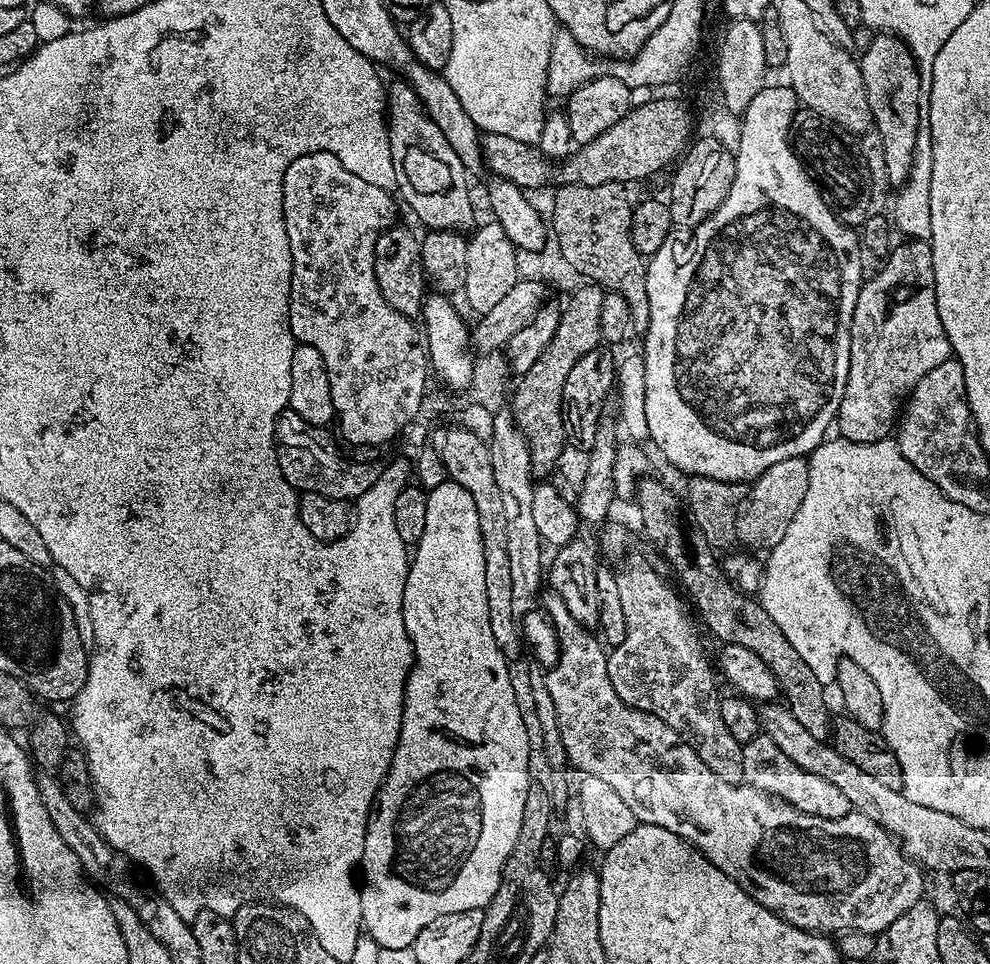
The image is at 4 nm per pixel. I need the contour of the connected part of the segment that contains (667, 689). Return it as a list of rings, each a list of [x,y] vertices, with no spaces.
[[[648,564],[626,565],[616,572],[616,581],[626,614],[626,638],[608,652],[608,673],[618,698],[666,722],[722,782],[739,785],[744,780],[742,746],[722,722],[722,692],[716,689],[717,677],[700,649],[696,628],[684,613],[685,603]]]

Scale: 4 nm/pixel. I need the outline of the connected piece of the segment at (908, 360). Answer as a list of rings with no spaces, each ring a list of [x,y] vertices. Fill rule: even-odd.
[[[910,239],[900,243],[893,247],[880,271],[861,283],[858,302],[854,306],[850,326],[850,370],[846,374],[840,411],[834,421],[835,427],[840,427],[839,435],[850,442],[873,444],[889,439],[914,386],[918,386],[918,382],[922,382],[922,378],[926,378],[934,366],[939,366],[952,356],[952,347],[942,326],[942,318],[938,318],[931,243]]]

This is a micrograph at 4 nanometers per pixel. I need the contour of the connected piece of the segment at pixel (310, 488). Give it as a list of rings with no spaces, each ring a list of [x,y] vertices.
[[[281,412],[276,418],[276,457],[280,469],[286,482],[290,482],[297,493],[313,492],[335,500],[354,502],[362,494],[366,494],[370,486],[374,486],[381,465],[355,464],[354,461],[347,460],[328,431],[327,427],[307,424],[297,412]]]

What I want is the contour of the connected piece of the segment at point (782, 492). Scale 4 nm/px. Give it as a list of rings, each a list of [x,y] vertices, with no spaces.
[[[795,456],[794,458],[783,459],[768,467],[756,481],[751,483],[748,500],[744,499],[739,503],[736,514],[736,534],[737,539],[752,547],[760,548],[762,552],[772,549],[782,542],[783,535],[786,534],[790,521],[798,512],[803,498],[806,496],[806,489],[809,486],[809,466],[805,457]]]

